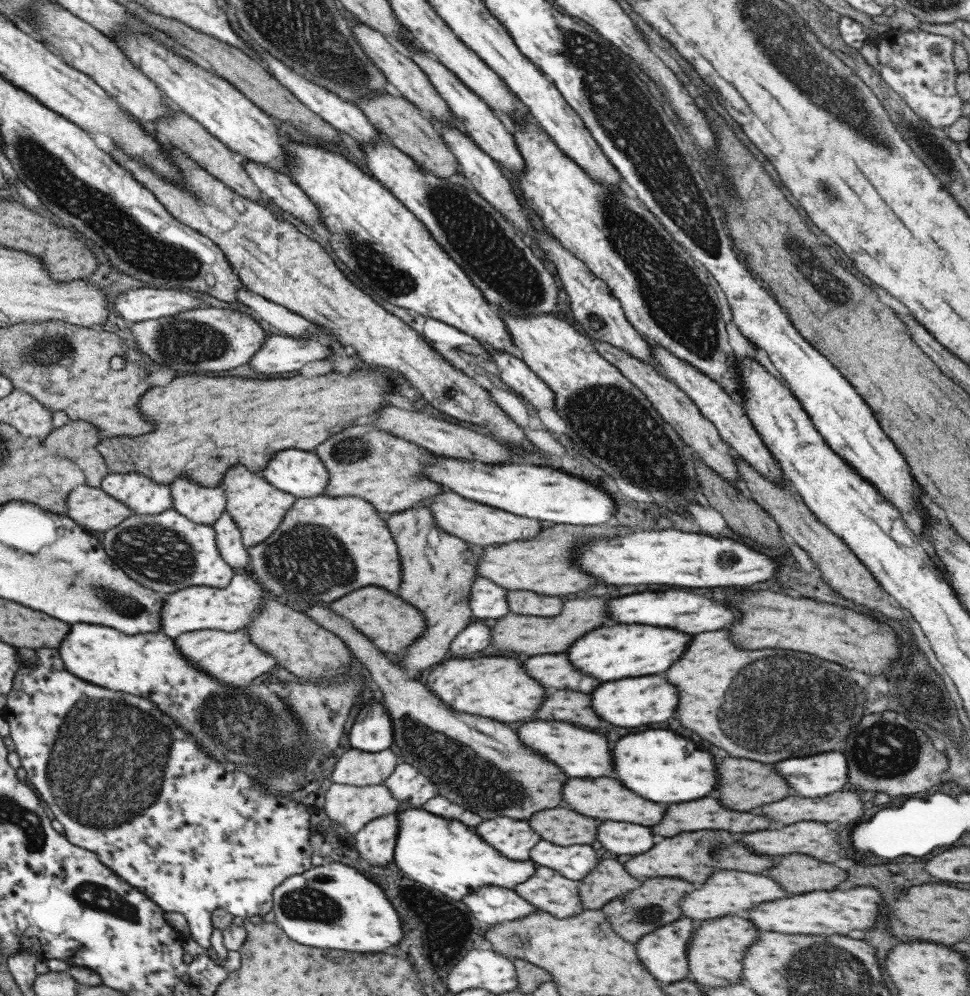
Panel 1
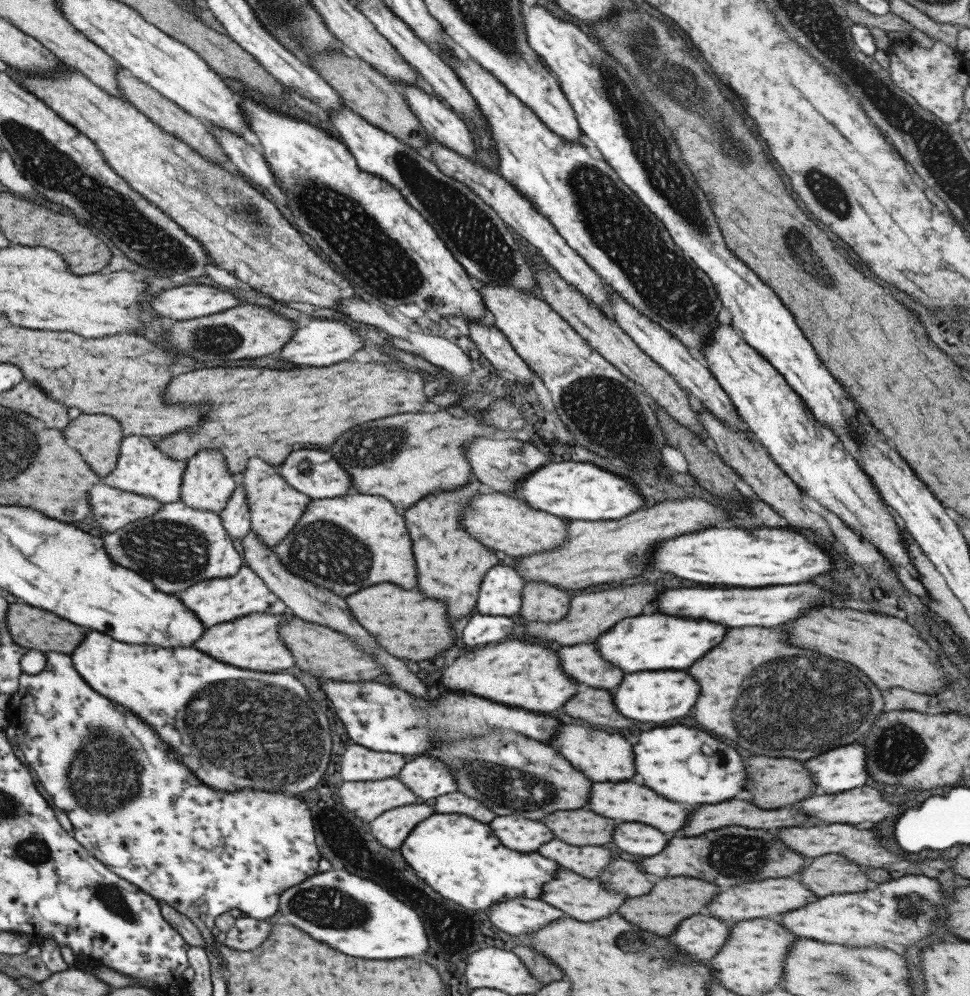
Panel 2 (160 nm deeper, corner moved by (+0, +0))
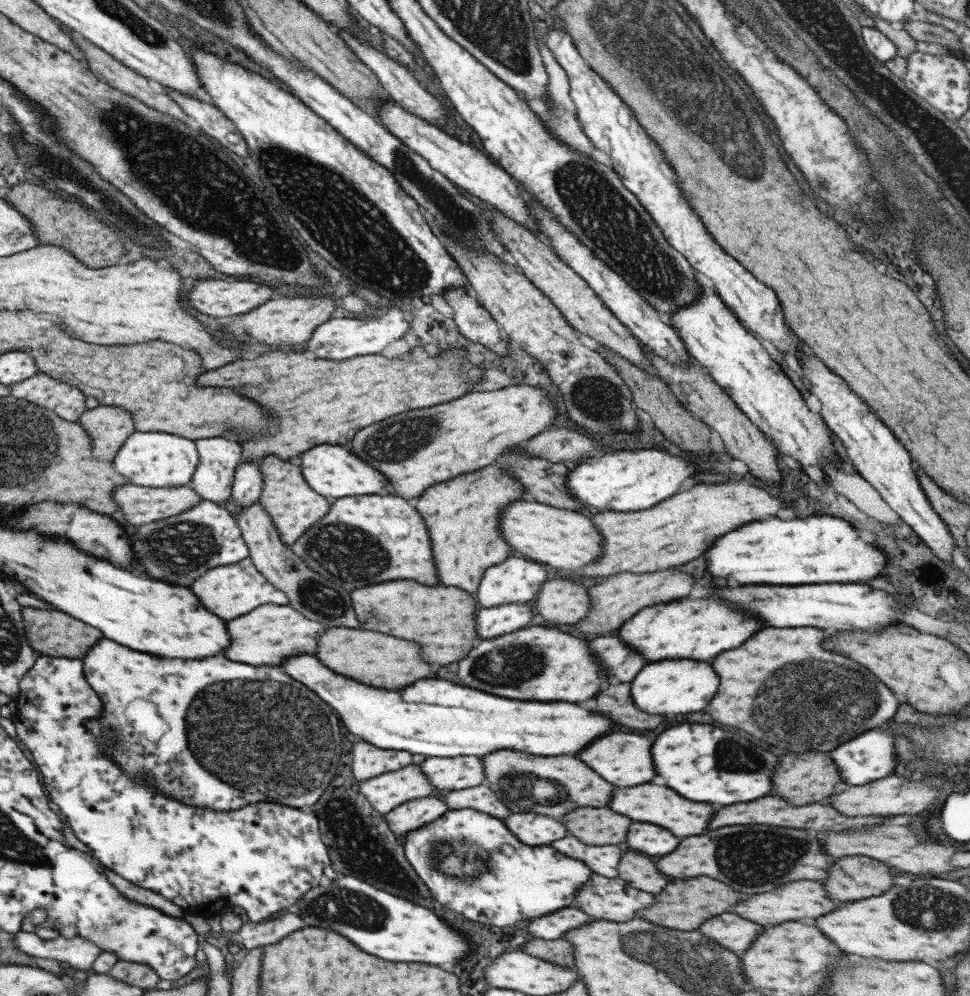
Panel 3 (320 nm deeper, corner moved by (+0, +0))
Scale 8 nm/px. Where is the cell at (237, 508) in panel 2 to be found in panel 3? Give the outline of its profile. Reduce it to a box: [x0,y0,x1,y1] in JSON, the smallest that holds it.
[230,460,262,511]

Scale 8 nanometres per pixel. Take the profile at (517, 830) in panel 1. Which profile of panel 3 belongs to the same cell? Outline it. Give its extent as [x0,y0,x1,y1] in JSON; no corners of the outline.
[503,812,567,846]

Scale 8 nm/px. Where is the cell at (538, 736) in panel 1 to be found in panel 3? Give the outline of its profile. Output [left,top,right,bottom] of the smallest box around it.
[579,732,655,788]

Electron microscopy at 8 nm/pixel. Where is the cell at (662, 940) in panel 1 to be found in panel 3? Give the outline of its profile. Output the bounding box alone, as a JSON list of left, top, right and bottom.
[697,912,763,954]

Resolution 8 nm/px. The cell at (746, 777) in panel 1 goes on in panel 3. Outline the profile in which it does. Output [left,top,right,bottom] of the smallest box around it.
[771,752,841,805]

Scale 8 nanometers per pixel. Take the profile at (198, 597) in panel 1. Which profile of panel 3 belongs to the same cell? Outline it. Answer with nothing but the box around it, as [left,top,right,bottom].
[188,558,288,621]

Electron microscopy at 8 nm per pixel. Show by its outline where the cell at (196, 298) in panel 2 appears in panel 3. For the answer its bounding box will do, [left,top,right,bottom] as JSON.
[189,280,273,319]

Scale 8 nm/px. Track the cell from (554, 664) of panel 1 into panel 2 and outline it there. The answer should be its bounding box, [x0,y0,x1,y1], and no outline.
[557,644,623,688]

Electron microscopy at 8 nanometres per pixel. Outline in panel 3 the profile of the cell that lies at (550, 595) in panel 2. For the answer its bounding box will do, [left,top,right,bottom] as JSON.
[531,579,590,625]

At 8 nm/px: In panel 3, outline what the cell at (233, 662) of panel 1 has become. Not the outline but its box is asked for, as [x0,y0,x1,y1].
[223,604,328,666]

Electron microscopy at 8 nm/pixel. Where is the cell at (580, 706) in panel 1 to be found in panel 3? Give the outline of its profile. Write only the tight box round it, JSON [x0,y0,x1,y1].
[595,682,663,730]

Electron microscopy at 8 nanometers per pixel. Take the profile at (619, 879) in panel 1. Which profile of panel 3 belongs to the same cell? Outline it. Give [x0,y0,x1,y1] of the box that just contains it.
[617,852,670,894]

